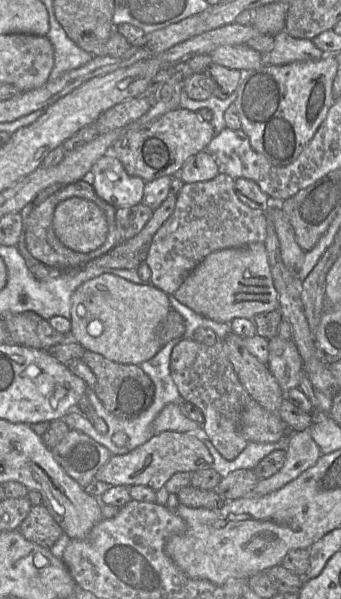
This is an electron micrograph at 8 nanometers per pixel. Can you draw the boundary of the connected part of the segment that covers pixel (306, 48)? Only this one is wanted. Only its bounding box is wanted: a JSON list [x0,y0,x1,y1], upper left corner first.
[261,31,325,65]

